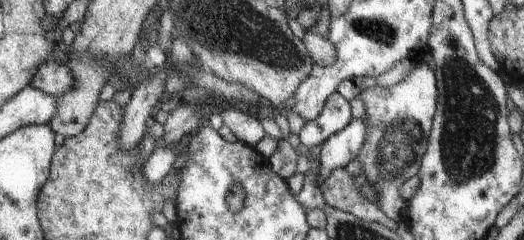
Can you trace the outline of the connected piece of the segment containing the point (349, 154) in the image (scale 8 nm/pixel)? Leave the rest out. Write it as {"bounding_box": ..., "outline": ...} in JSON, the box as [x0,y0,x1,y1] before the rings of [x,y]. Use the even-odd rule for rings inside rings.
{"bounding_box":[319,117,367,181],"outline":[[[363,117],[353,119],[347,127],[343,127],[339,133],[333,133],[327,141],[321,145],[319,155],[319,181],[323,181],[333,167],[347,167],[353,159],[357,159],[367,133],[367,121]]]}

